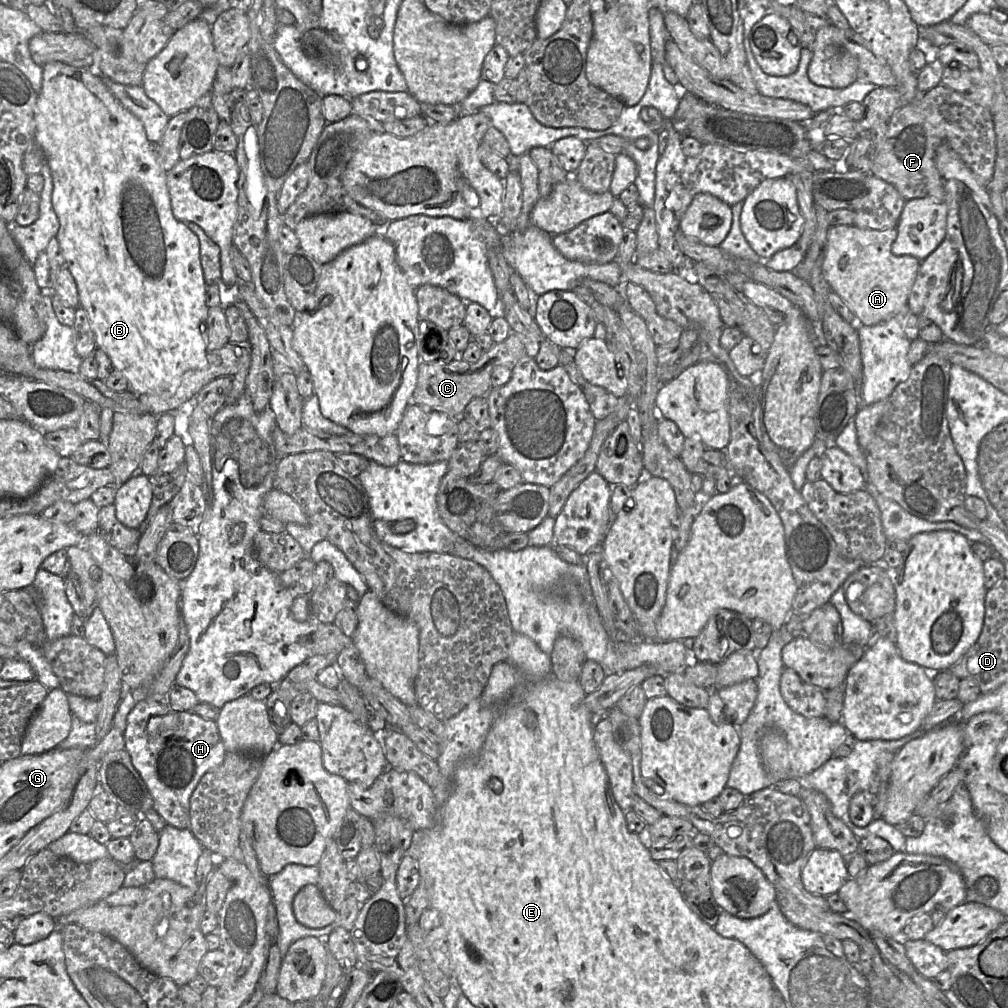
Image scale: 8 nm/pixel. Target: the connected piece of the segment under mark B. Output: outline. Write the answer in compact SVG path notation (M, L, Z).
M54 61L43 65L42 87L37 95L34 119L34 140L41 148L53 178L51 200L60 224L56 238L64 257L64 265L76 281L80 306L87 311L96 347L108 355L114 369L124 374L129 390L134 394L142 395L171 387L187 371L198 369L207 362L206 330L203 324L208 318L209 307L206 305L207 284L200 261L199 238L172 213L167 172L158 161L155 146L148 140L143 123L122 106L99 76L88 68L63 62Z

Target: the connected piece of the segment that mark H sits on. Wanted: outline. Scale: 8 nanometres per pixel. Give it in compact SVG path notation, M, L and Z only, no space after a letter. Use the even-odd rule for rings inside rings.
M141 696L127 716L127 726L124 729L125 749L131 757L131 762L145 782L154 801L154 809L167 825L178 829L190 827L190 797L201 778L209 771L219 767L227 753L222 742L216 720L206 720L190 711L177 711L166 700L156 700L153 697ZM160 716L163 721L159 725L160 733L149 735L146 731L151 717Z

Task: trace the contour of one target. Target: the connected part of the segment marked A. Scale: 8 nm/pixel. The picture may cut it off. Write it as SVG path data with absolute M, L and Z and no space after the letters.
M852 225L833 226L828 229L826 254L822 272L832 291L836 292L855 315L858 324L873 326L890 320L908 306L921 261L914 256L895 256L891 252L897 238L895 228L888 230L862 229Z

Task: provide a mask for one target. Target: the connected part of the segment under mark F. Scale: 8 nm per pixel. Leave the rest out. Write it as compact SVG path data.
M939 85L921 94L916 100L894 112L888 121L888 130L881 146L869 154L872 174L893 185L905 201L913 198L932 198L944 202L945 191L935 165L935 152L942 143L948 143L972 170L978 183L987 187L993 178L996 160L996 134L990 110L964 98L952 89Z

